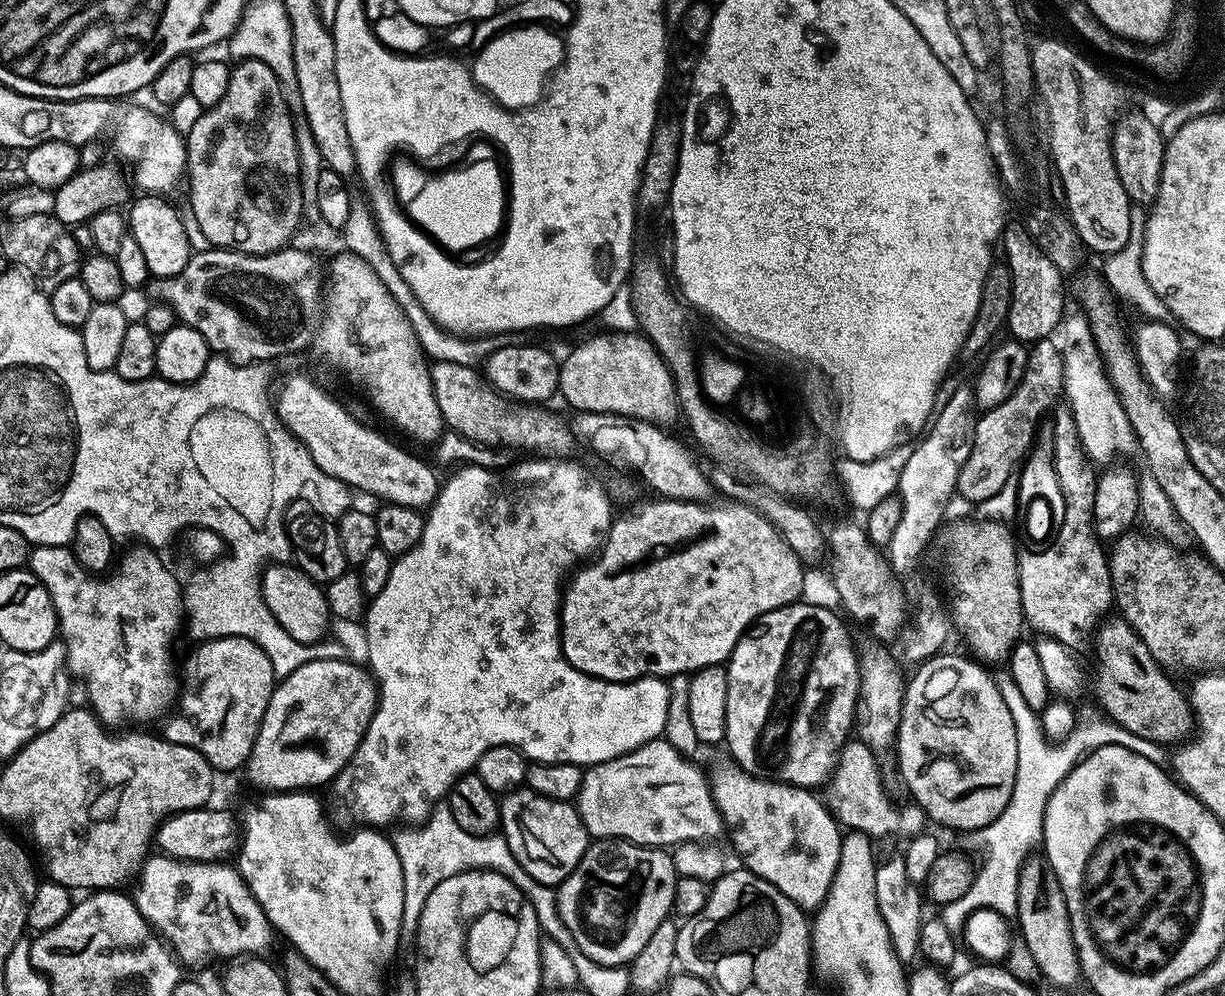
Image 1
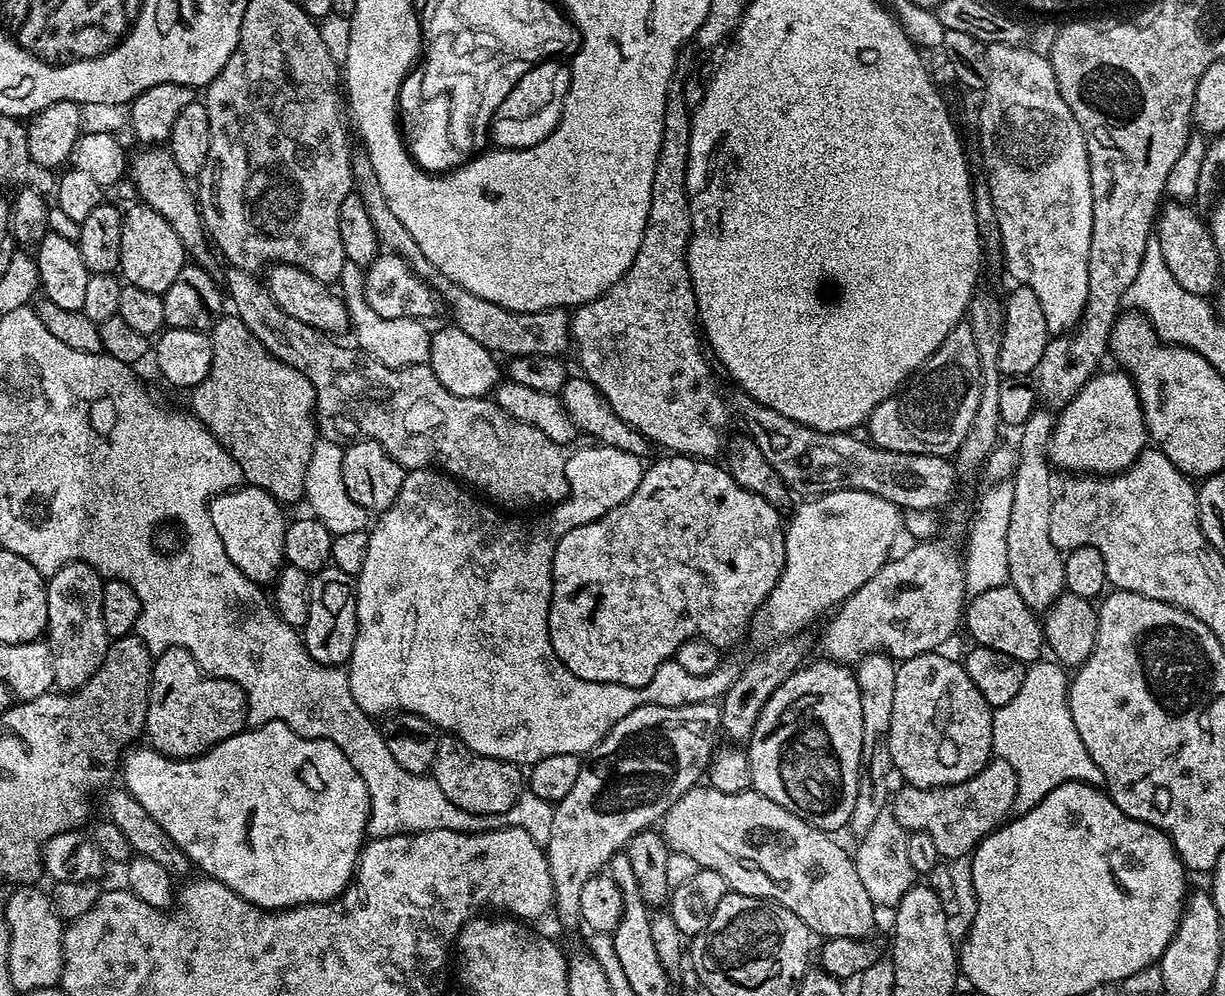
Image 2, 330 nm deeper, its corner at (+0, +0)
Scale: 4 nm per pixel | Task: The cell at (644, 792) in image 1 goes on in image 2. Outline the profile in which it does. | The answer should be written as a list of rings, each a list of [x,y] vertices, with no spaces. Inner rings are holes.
[[[695,786],[675,801],[665,813],[662,819],[662,835],[666,843],[668,843],[671,851],[678,854],[686,854],[689,858],[694,858],[694,862],[698,862],[700,868],[709,868],[718,874],[722,874],[722,878],[726,878],[729,889],[733,892],[741,892],[747,896],[753,896],[759,900],[772,900],[776,904],[781,904],[786,910],[793,912],[804,923],[809,933],[820,935],[820,938],[864,938],[869,935],[868,932],[872,928],[872,923],[876,920],[877,909],[872,903],[870,894],[866,894],[866,886],[862,886],[862,878],[858,878],[858,870],[856,869],[855,859],[840,844],[835,844],[833,837],[827,832],[821,832],[815,824],[804,819],[796,812],[786,810],[782,806],[778,806],[778,802],[770,802],[770,798],[766,798],[760,792],[749,790],[746,792],[723,792],[711,786]]]

